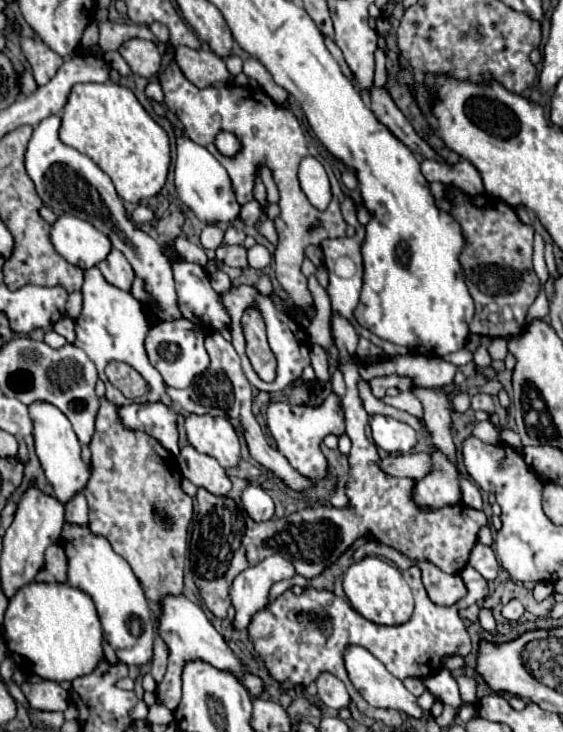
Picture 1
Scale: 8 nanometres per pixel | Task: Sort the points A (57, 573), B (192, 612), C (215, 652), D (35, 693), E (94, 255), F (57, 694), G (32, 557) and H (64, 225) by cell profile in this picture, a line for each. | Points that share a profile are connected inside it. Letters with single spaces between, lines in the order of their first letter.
A
B C
D F
E H
G

